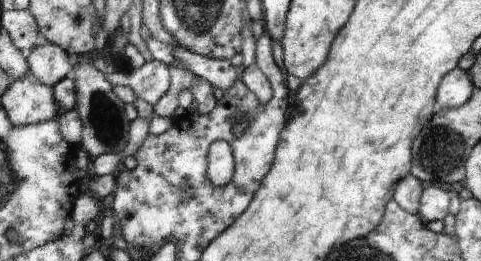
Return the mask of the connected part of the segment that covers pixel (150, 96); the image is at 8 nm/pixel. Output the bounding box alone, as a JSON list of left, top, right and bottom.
[107,59,171,106]

